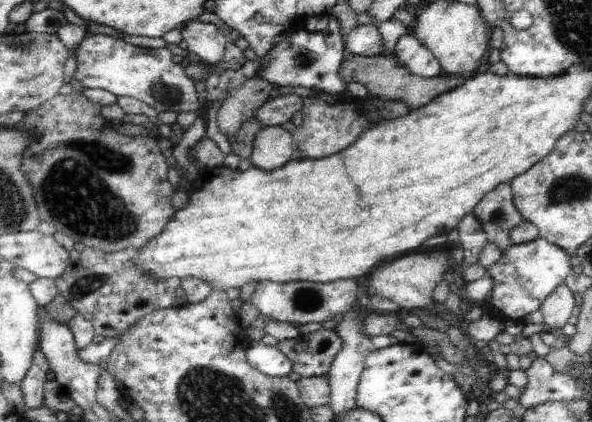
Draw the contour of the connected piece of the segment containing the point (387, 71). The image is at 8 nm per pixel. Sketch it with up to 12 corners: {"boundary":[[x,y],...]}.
{"boundary":[[345,44],[338,75],[372,95],[401,97],[410,110],[466,78],[413,75],[394,55],[356,57]]}

